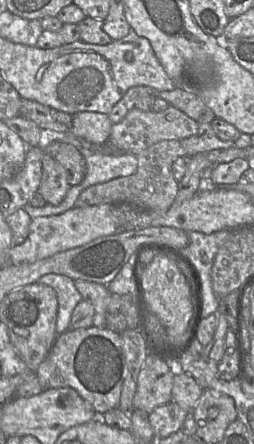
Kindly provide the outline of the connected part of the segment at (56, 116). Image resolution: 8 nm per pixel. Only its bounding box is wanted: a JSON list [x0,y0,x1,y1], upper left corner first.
[19,98,72,132]

